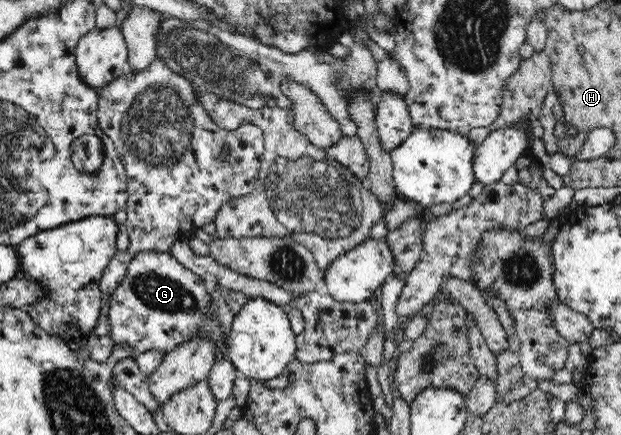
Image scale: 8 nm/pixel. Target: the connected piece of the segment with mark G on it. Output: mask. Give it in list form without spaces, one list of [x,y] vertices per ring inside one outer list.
[[[141,252],[129,260],[123,280],[109,292],[109,337],[121,347],[129,347],[132,358],[153,349],[165,356],[176,346],[203,337],[205,341],[213,341],[216,363],[229,356],[227,336],[223,336],[213,304],[202,276],[185,268],[170,253]]]

